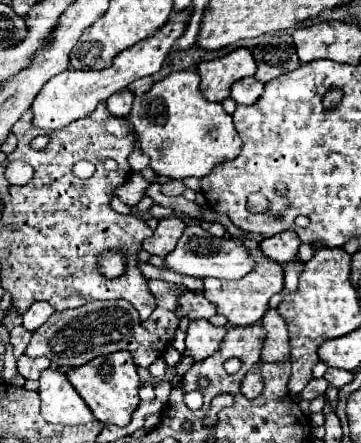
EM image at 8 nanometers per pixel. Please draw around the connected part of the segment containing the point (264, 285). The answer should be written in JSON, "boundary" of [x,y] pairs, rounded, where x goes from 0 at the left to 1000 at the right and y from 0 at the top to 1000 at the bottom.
{"boundary":[[[681,546],[687,564],[698,564],[698,582],[709,582],[709,609],[659,632],[604,632],[565,628],[565,668],[587,686],[598,686],[604,709],[626,713],[643,736],[698,736],[709,731],[731,704],[742,700],[742,677],[787,650],[787,605],[753,587],[742,587],[709,546]]]}

